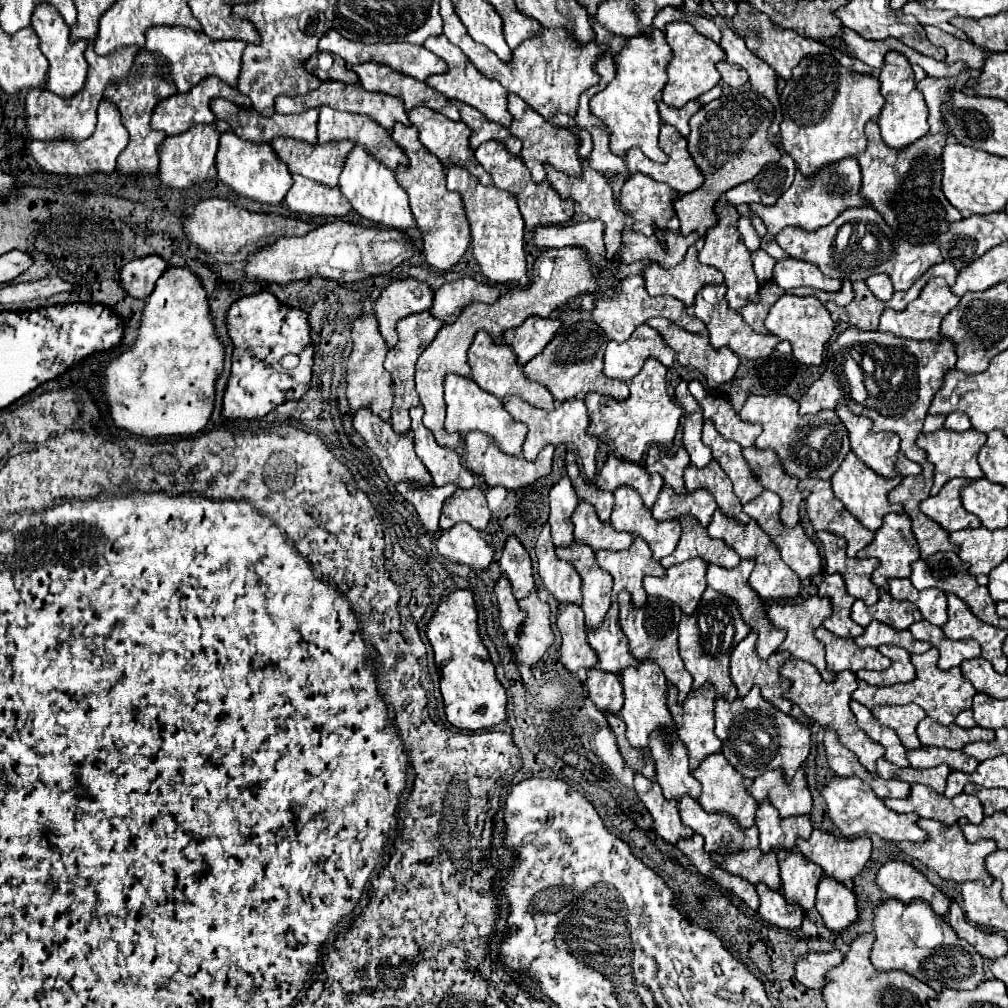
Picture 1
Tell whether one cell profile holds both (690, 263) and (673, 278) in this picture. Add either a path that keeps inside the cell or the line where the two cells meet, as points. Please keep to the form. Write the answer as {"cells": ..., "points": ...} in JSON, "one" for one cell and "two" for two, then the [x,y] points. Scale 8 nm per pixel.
{"cells":"one","points":[[683,272]]}

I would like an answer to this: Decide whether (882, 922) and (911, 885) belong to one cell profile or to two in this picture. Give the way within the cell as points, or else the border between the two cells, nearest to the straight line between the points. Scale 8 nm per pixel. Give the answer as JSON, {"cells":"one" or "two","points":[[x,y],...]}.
{"cells":"two","points":[[885,898],[894,898],[903,902],[916,901],[916,899],[926,901],[939,916],[947,918]]}

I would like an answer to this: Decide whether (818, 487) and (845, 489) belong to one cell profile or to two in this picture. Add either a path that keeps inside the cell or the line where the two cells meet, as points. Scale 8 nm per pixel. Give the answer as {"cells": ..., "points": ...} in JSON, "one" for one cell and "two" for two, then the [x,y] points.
{"cells":"two","points":[[830,480],[835,496],[841,500],[845,508],[865,528],[875,531]]}

